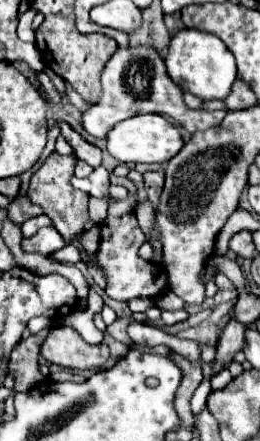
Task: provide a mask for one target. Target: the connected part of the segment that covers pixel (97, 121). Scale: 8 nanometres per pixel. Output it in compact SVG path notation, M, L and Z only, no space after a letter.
M151 47L119 49L105 66L101 83L103 88L101 101L95 105L89 105L83 111L83 127L93 137L105 137L119 121L125 121L125 119L129 119L133 115L141 115L141 113L171 115L189 133L207 131L211 127L217 127L225 117L225 111L189 109L183 103L183 97L179 97L179 85L175 85L171 81L171 77L167 75L163 59Z

